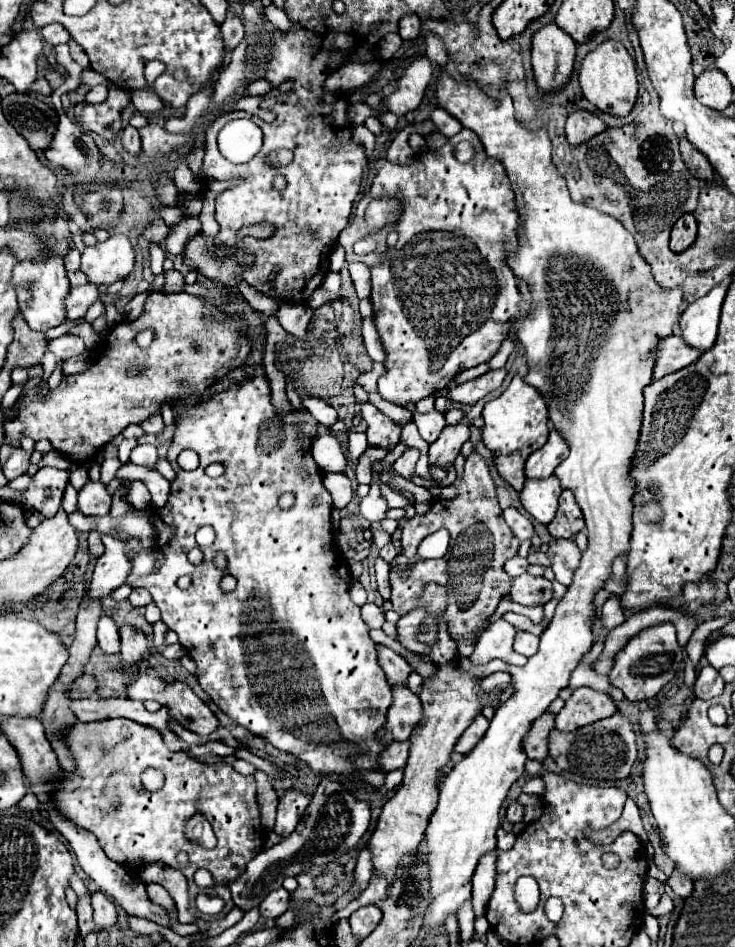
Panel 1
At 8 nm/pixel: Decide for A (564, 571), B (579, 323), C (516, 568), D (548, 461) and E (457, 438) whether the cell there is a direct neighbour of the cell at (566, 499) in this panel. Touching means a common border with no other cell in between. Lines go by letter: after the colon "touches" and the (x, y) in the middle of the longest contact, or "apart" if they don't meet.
A: touches (563, 538)
B: touches (578, 505)
C: apart
D: apart
E: apart

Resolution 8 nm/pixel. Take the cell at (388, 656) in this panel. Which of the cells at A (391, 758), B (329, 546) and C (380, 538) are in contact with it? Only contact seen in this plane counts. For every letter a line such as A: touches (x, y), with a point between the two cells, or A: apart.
A: apart
B: touches (381, 667)
C: apart

